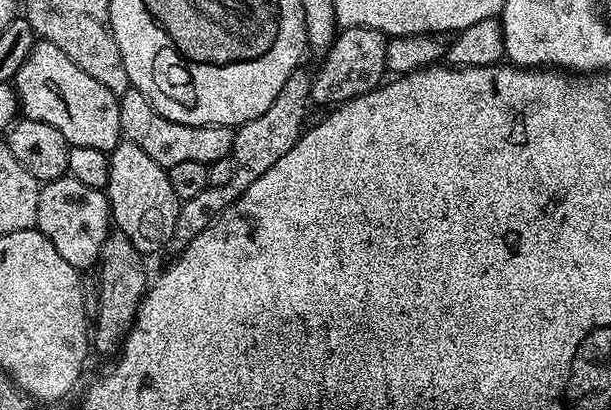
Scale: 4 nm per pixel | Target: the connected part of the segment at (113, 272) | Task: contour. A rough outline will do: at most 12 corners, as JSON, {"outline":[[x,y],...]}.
{"outline":[[111,231],[92,349],[117,354],[146,295],[144,254]]}

